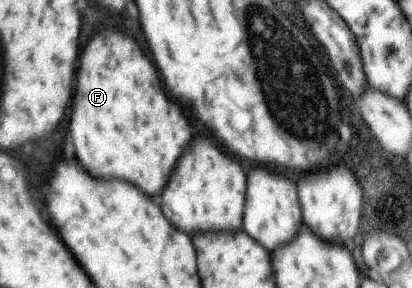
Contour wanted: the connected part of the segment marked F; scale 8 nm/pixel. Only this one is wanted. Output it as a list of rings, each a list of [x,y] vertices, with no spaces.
[[[103,29],[95,33],[81,51],[67,129],[71,133],[75,159],[81,161],[93,177],[123,177],[133,181],[139,189],[145,189],[149,195],[163,187],[175,159],[191,139],[187,121],[181,115],[179,105],[165,95],[153,63],[147,61],[141,47],[119,29]]]

